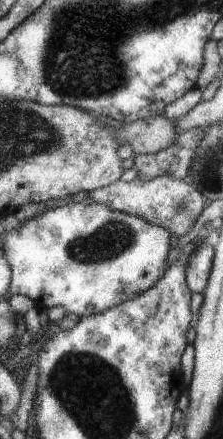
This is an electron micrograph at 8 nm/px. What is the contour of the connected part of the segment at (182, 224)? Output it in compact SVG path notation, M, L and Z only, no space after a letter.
M169 175L143 182L135 178L130 183L121 180L105 188L98 188L89 193L89 196L100 205L124 212L148 223L163 227L169 234L183 238L191 232L198 216L205 209L206 200L201 193L186 180L171 178Z

